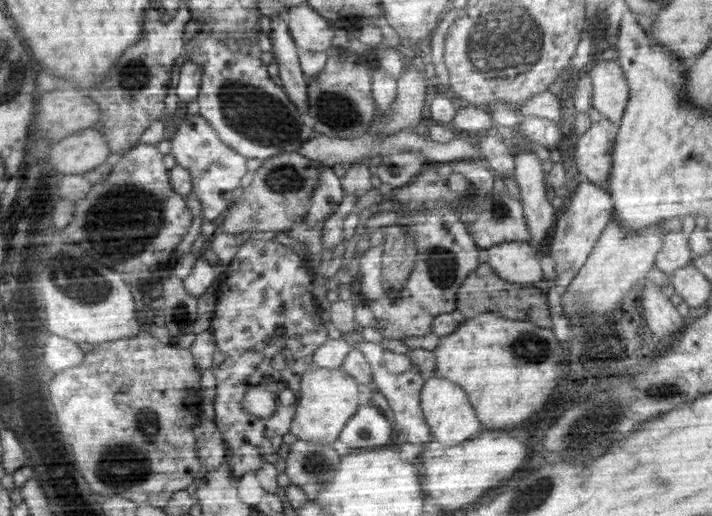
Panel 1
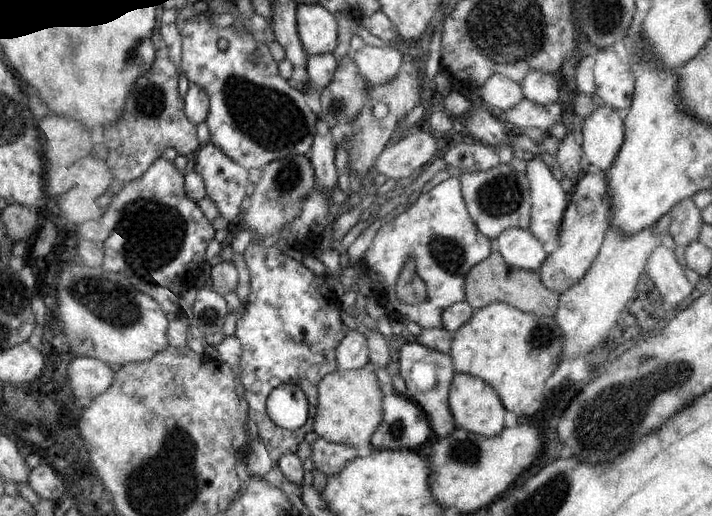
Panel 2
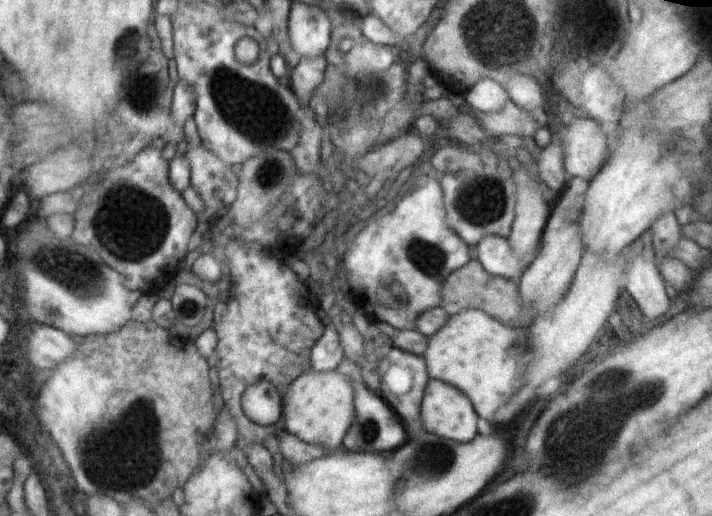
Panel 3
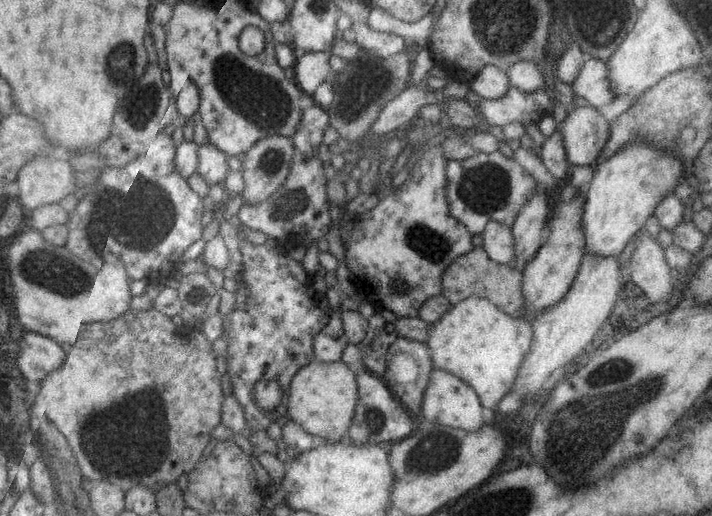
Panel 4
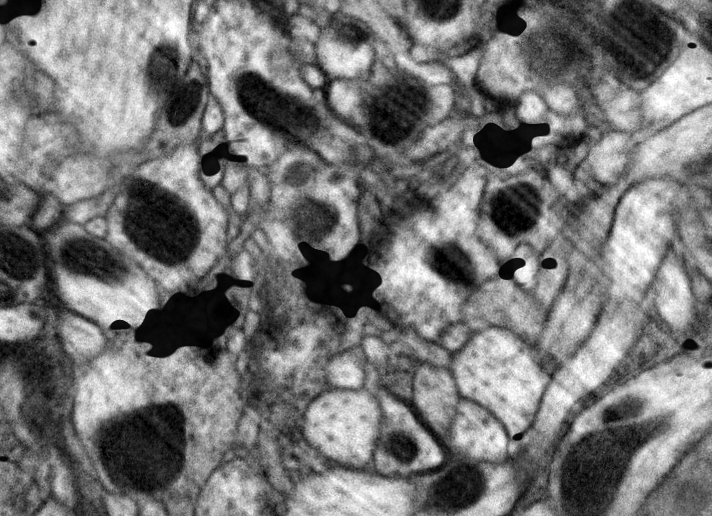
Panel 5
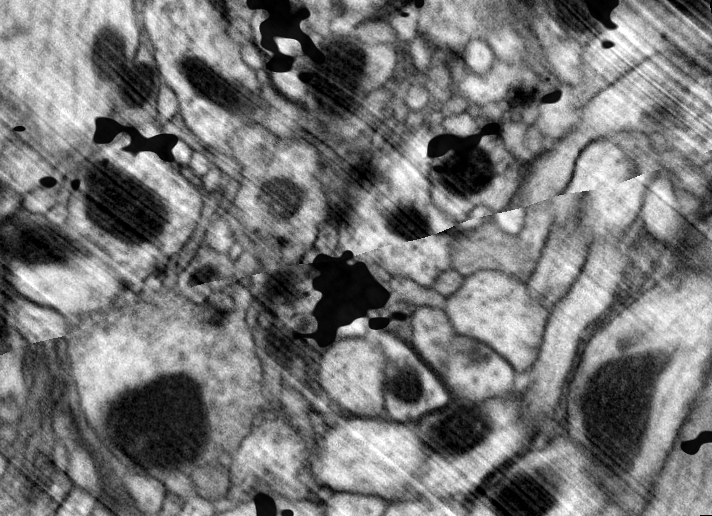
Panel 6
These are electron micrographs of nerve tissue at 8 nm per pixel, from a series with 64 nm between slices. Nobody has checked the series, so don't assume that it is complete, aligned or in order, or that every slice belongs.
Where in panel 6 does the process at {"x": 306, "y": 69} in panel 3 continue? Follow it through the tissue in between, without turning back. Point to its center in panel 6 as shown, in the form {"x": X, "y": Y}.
{"x": 287, "y": 81}

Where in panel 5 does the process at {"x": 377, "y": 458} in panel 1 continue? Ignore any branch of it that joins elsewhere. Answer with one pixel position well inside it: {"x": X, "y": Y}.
{"x": 365, "y": 510}

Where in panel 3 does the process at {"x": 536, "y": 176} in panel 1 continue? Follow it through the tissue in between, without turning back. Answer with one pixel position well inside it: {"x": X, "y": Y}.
{"x": 531, "y": 212}

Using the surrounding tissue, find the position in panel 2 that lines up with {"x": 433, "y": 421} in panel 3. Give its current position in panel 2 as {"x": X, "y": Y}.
{"x": 460, "y": 416}

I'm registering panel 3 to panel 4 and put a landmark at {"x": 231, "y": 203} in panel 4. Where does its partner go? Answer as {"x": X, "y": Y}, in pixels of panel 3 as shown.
{"x": 225, "y": 214}

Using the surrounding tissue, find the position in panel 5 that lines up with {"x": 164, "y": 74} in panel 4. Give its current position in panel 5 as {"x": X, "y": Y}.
{"x": 205, "y": 70}

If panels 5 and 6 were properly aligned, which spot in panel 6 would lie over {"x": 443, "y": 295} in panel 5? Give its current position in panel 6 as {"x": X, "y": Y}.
{"x": 435, "y": 248}

